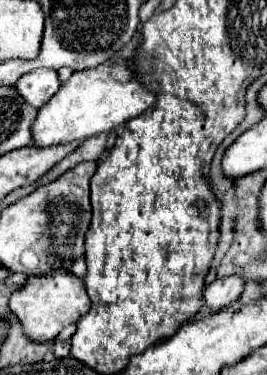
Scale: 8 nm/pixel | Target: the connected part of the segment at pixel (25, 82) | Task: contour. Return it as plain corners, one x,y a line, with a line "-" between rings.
40,68
36,72
28,72
16,82
16,90
34,108
46,104
56,94
58,88
60,88
58,72
52,68

